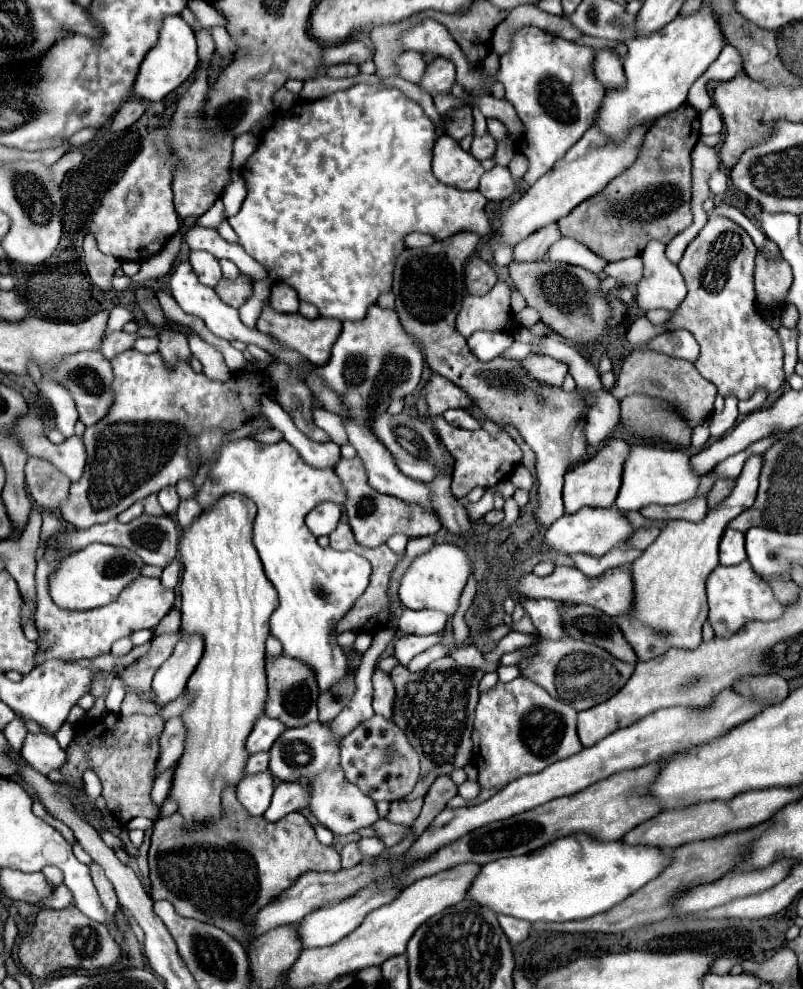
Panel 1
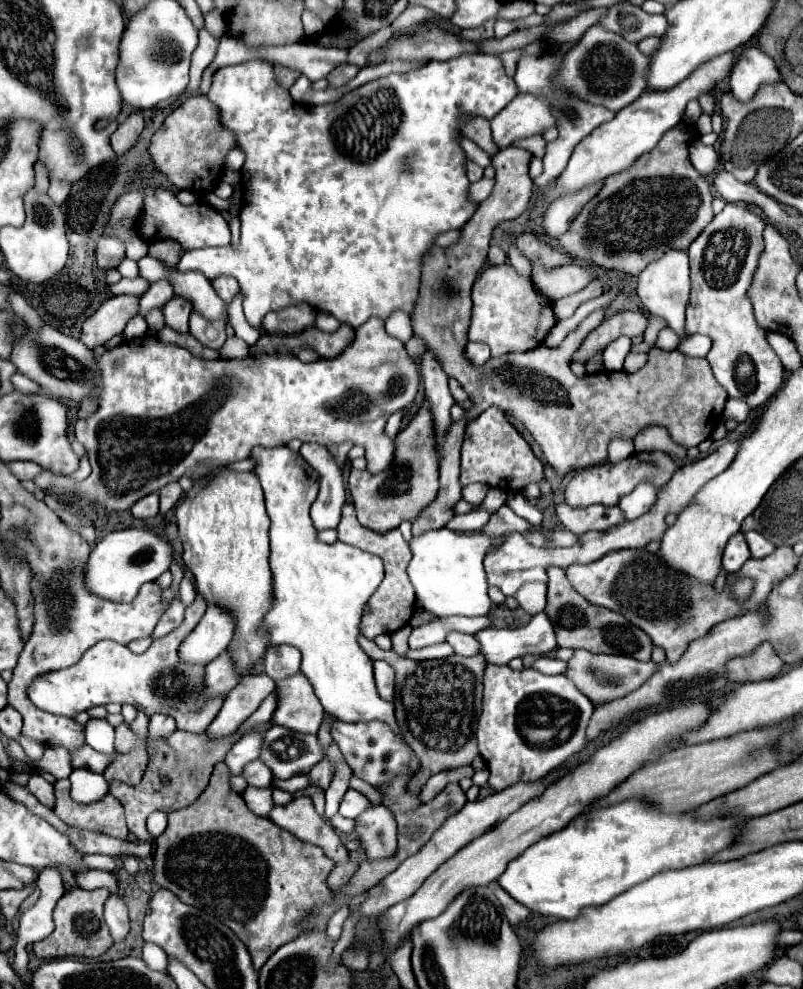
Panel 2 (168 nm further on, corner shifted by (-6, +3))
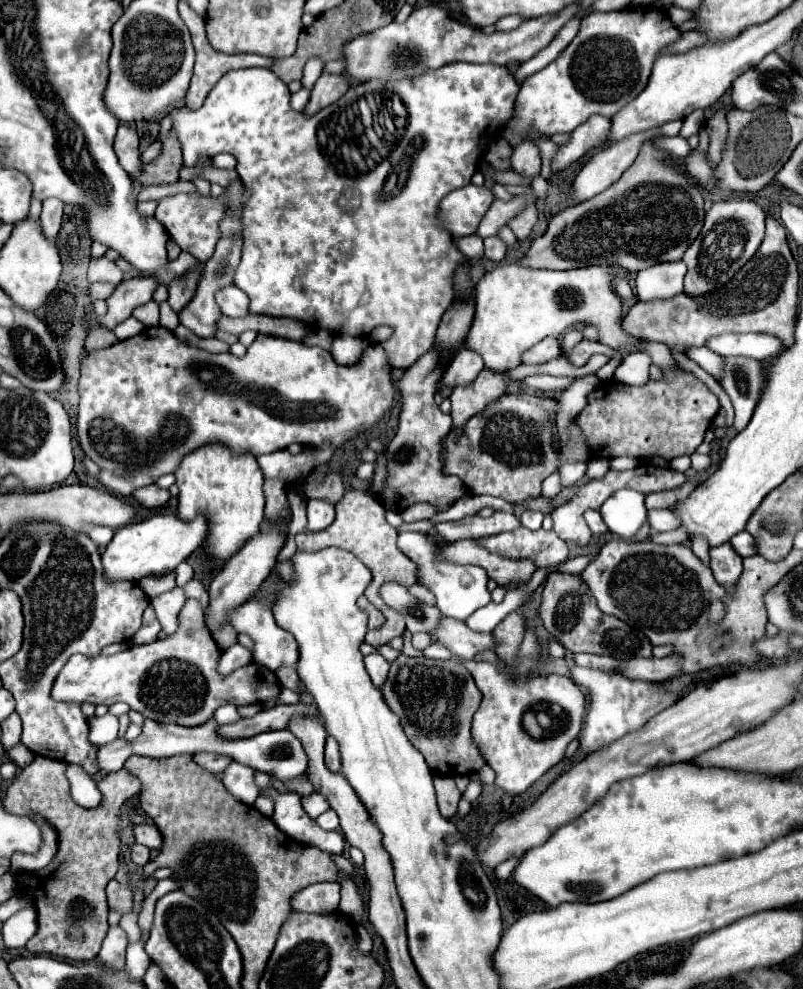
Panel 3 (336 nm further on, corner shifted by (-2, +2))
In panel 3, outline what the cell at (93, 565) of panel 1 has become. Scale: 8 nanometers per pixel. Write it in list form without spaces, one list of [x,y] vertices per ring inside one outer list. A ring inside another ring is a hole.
[[[152,515],[140,523],[126,525],[116,531],[114,539],[102,553],[102,565],[110,581],[138,581],[148,575],[166,575],[198,551],[208,537],[208,521],[198,515],[192,521],[182,521],[178,515]]]

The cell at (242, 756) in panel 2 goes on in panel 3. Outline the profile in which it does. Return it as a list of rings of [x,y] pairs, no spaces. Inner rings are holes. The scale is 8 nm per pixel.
[[[196,753],[194,761],[210,773],[222,773],[232,759],[224,755],[214,755],[214,753]]]

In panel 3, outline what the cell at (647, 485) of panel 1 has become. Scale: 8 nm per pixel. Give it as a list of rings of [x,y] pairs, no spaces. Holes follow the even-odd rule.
[[[626,489],[616,491],[600,509],[600,515],[616,537],[632,541],[638,529],[648,521],[642,493],[626,493]]]

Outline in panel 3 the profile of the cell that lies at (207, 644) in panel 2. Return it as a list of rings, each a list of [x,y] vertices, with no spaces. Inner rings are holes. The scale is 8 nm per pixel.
[[[268,525],[260,533],[254,535],[254,539],[248,539],[222,567],[222,571],[216,575],[216,579],[210,585],[210,607],[206,611],[206,625],[210,631],[216,631],[220,625],[228,623],[226,613],[244,601],[248,601],[262,585],[262,581],[270,575],[272,567],[276,565],[276,557],[280,549],[286,545],[286,531],[282,525]]]

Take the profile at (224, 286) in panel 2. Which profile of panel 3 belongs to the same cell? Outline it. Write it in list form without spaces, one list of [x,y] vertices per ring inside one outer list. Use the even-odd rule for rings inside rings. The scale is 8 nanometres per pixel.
[[[230,285],[230,287],[224,287],[216,293],[216,301],[222,309],[224,315],[228,317],[246,317],[250,311],[248,311],[248,295],[238,289],[236,285]]]

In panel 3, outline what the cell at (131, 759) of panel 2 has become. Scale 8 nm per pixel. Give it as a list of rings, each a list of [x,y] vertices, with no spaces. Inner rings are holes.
[[[36,755],[34,761],[10,783],[2,805],[12,815],[42,815],[58,833],[58,853],[50,865],[34,873],[20,873],[16,877],[18,891],[30,897],[38,913],[38,931],[26,943],[26,949],[30,953],[46,953],[70,961],[92,961],[96,959],[108,933],[108,905],[104,887],[118,871],[120,809],[130,797],[140,793],[140,781],[126,769],[110,773],[98,783],[104,795],[102,805],[98,809],[86,809],[76,805],[70,797],[68,779],[64,773],[58,773],[64,769],[68,769],[68,763]],[[70,927],[84,929],[84,939],[80,943],[68,937],[66,931]]]

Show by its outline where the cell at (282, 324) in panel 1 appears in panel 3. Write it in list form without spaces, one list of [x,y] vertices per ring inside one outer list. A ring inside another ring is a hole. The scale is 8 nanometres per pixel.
[[[338,335],[338,337],[334,337],[330,353],[332,353],[334,361],[340,365],[354,365],[362,357],[362,353],[366,351],[368,345],[370,345],[368,339]]]

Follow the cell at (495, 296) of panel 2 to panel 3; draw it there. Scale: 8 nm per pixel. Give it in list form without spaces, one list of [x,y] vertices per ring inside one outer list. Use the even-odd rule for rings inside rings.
[[[504,263],[488,271],[476,285],[476,315],[466,343],[480,353],[484,365],[506,371],[520,365],[520,355],[544,337],[558,337],[574,323],[590,323],[598,329],[598,343],[616,351],[640,351],[640,341],[622,329],[622,301],[612,287],[614,267],[590,265],[552,273]]]

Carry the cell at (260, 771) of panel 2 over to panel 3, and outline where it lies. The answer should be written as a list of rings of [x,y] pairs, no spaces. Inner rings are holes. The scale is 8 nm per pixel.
[[[232,761],[224,771],[222,771],[222,783],[224,787],[242,803],[252,805],[256,797],[260,795],[260,789],[254,783],[254,769],[240,765]]]

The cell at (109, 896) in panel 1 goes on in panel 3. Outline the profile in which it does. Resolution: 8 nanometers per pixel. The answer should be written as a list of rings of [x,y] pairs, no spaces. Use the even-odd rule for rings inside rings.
[[[112,927],[102,943],[102,949],[100,949],[100,963],[104,967],[110,967],[114,971],[120,971],[124,969],[124,963],[126,963],[126,933],[120,929],[120,927]]]

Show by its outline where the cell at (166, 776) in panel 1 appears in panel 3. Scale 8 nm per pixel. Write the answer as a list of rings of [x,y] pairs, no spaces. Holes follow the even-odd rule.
[[[226,703],[226,705],[222,705],[222,707],[220,707],[220,709],[214,713],[214,719],[218,721],[218,725],[238,721],[238,719],[240,719],[238,707],[236,707],[236,705],[232,705],[232,703]]]

